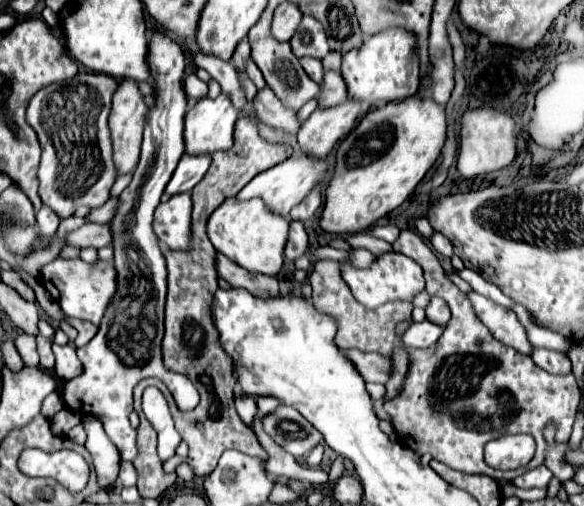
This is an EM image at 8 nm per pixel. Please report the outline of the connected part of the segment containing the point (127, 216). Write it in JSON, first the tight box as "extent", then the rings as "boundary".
{"extent":[60,29,198,461],"boundary":[[[152,29],[150,39],[148,39],[148,53],[146,53],[146,63],[152,75],[154,83],[154,109],[148,109],[146,121],[144,121],[144,141],[142,141],[142,153],[140,153],[140,163],[132,173],[132,181],[128,187],[120,193],[118,197],[118,207],[116,213],[110,221],[110,231],[112,231],[112,249],[114,249],[114,269],[116,269],[116,293],[104,313],[104,319],[98,327],[96,337],[80,347],[80,361],[84,363],[84,371],[80,377],[72,381],[62,381],[60,383],[60,397],[68,409],[80,415],[98,415],[102,417],[104,430],[109,439],[118,447],[120,457],[124,461],[132,461],[136,457],[136,431],[130,427],[128,415],[132,411],[132,389],[136,383],[144,377],[158,377],[162,379],[170,393],[174,395],[174,401],[179,409],[193,409],[198,403],[198,391],[196,387],[184,377],[170,373],[166,367],[162,367],[162,353],[160,353],[160,343],[164,335],[164,301],[166,301],[166,261],[160,251],[158,237],[152,231],[152,217],[154,211],[160,203],[160,197],[164,193],[164,187],[168,179],[172,177],[172,171],[176,169],[176,163],[184,155],[184,113],[186,113],[186,93],[182,87],[182,75],[184,75],[184,51],[182,47],[168,35],[160,35],[160,31]]]}

